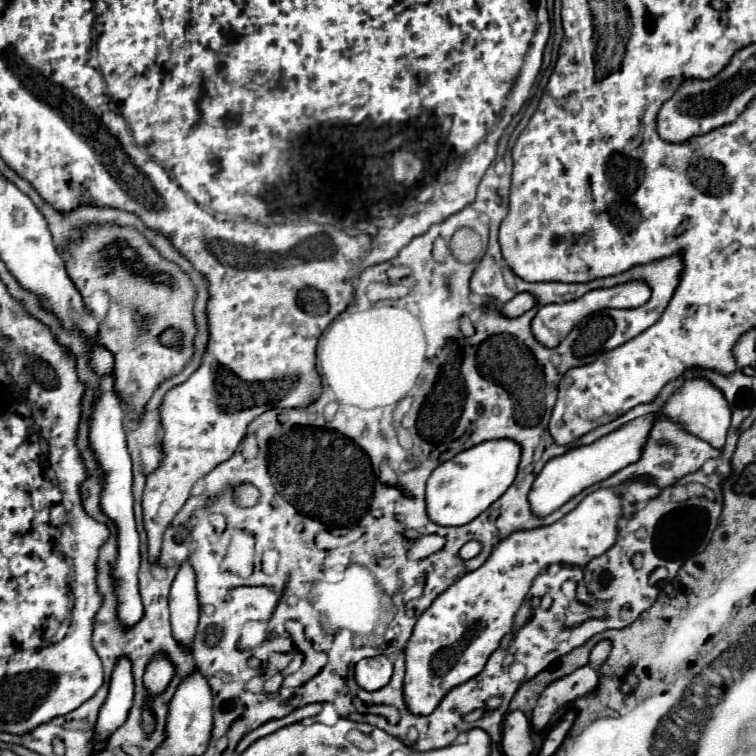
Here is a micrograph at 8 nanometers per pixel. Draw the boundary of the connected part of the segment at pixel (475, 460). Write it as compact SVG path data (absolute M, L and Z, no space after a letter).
M495 439L483 441L441 463L427 479L425 503L429 519L443 527L459 527L471 523L511 487L519 471L519 457L519 443L511 439Z

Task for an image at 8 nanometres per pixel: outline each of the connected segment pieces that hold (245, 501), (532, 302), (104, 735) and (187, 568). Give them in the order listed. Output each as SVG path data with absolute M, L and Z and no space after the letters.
M239 485L239 489L235 489L235 501L243 507L253 507L259 501L259 489L255 485Z
M519 293L519 295L515 295L511 301L507 301L501 311L503 311L503 315L507 315L507 317L519 317L519 315L523 315L525 311L533 309L535 305L537 305L537 299L535 299L531 293Z
M119 657L115 663L115 669L111 673L109 683L109 695L99 709L99 719L93 729L93 743L91 751L101 753L107 749L107 741L111 733L121 727L127 719L127 713L132 707L134 696L134 679L131 661L127 657Z
M189 563L181 565L173 581L171 595L169 595L169 611L171 611L173 637L183 645L191 645L201 607L195 589L195 573Z

